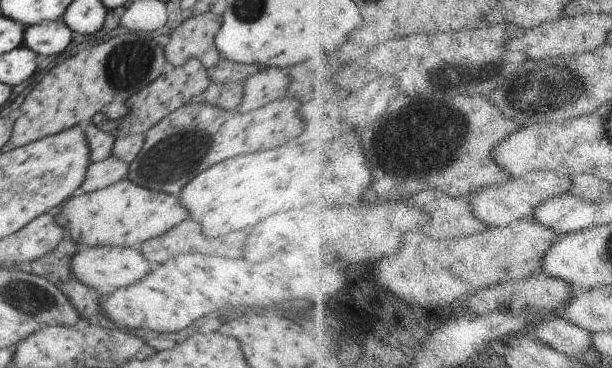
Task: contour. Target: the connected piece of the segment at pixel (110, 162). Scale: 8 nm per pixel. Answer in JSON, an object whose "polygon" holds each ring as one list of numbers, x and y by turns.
{"polygon":[[113,154,104,160,91,162,80,191,89,193,106,188,120,179,126,178,128,171,129,165]]}

